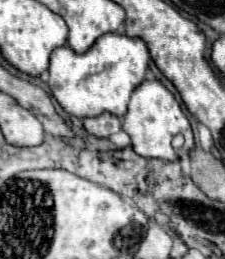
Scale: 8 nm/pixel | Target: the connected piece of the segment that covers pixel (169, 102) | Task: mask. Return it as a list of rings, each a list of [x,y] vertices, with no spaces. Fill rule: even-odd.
[[[143,81],[131,95],[129,111],[123,117],[123,131],[131,137],[133,151],[141,157],[155,157],[161,161],[177,161],[183,153],[189,153],[193,149],[193,131],[183,115],[179,103],[175,97],[159,83],[159,81]],[[181,135],[183,147],[177,151],[173,147],[173,139]]]

